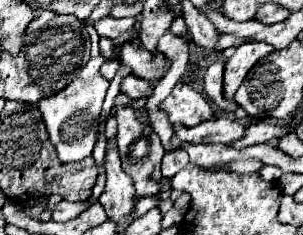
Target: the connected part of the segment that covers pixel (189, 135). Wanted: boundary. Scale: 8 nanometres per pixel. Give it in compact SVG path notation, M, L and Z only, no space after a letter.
M217 117L197 127L173 127L171 147L179 149L183 143L231 143L243 135L245 127L229 117Z

